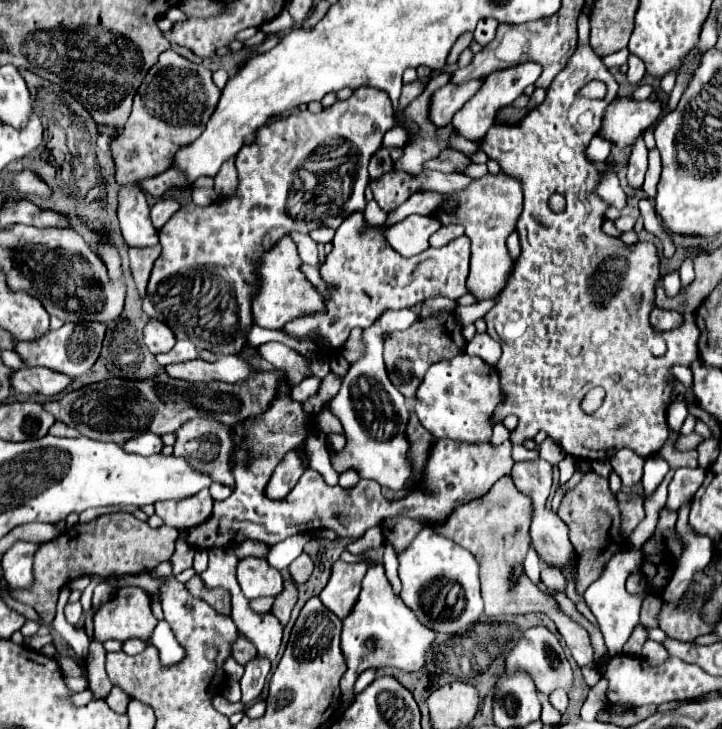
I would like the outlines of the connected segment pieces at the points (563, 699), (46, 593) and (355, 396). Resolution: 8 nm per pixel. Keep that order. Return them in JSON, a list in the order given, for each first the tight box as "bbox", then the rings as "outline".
[{"bbox":[548,688,568,712],"outline":[[[560,688],[560,690],[554,690],[550,696],[548,696],[548,700],[552,702],[552,706],[556,708],[556,710],[560,710],[560,712],[564,712],[566,710],[566,706],[568,706],[568,696],[566,696],[566,692]]]},{"bbox":[10,512,178,628],"outline":[[[124,512],[102,514],[84,524],[78,522],[64,534],[40,546],[40,554],[36,554],[36,562],[34,562],[34,582],[26,590],[10,592],[10,596],[22,604],[32,606],[42,618],[42,626],[50,628],[56,616],[58,592],[66,582],[86,574],[98,574],[102,578],[110,578],[110,576],[152,572],[160,562],[170,560],[176,538],[178,532],[174,528],[170,526],[150,528],[146,522]]]},{"bbox":[330,310,422,490],"outline":[[[386,310],[372,324],[372,328],[362,332],[362,356],[350,364],[338,394],[330,400],[330,410],[340,418],[346,438],[346,446],[342,450],[330,452],[332,468],[338,474],[356,470],[360,478],[376,480],[382,488],[386,486],[390,490],[418,490],[422,486],[422,476],[414,474],[412,462],[408,458],[410,442],[406,438],[406,424],[410,410],[404,396],[392,386],[382,360],[384,336],[396,330],[406,330],[414,320],[416,314],[412,312]]]}]

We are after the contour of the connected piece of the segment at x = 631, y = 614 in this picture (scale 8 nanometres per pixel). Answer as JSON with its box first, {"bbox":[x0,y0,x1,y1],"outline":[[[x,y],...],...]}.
{"bbox":[584,548,644,656],"outline":[[[636,548],[618,550],[606,562],[602,574],[584,592],[584,602],[598,620],[598,628],[600,628],[604,640],[606,640],[610,656],[612,654],[622,654],[622,646],[626,644],[626,640],[630,638],[632,630],[638,624],[638,614],[640,614],[640,606],[642,606],[644,596],[642,594],[628,594],[624,584],[626,584],[626,578],[640,568],[640,558],[642,558],[642,552],[636,550]]]}

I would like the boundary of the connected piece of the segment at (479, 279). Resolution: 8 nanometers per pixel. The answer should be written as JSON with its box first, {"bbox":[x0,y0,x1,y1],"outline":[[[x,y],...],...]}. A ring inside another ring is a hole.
{"bbox":[432,172,522,300],"outline":[[[502,172],[496,176],[486,174],[478,180],[472,180],[466,190],[448,194],[438,208],[442,210],[436,210],[432,216],[442,226],[462,224],[466,236],[472,242],[470,246],[472,260],[470,260],[470,276],[468,276],[468,288],[472,290],[472,294],[480,300],[500,294],[500,290],[508,282],[508,274],[512,268],[512,260],[508,258],[508,250],[506,250],[506,238],[514,232],[516,220],[522,212],[520,182],[508,178]]]}

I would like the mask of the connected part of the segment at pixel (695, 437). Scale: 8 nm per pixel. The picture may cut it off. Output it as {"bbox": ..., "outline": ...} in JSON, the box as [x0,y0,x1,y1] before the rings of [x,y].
{"bbox":[676,432,704,450],"outline":[[[692,432],[692,434],[688,434],[688,436],[680,436],[676,448],[678,448],[678,450],[694,450],[702,440],[704,440],[704,438],[702,438],[700,434]]]}

